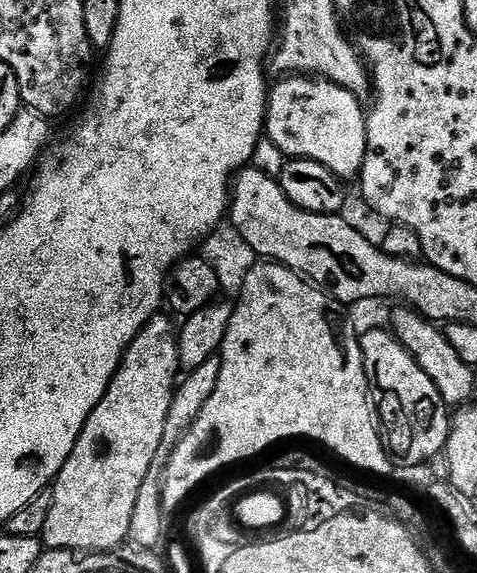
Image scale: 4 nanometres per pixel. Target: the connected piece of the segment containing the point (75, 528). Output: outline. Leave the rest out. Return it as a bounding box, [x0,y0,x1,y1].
[40,316,179,553]

